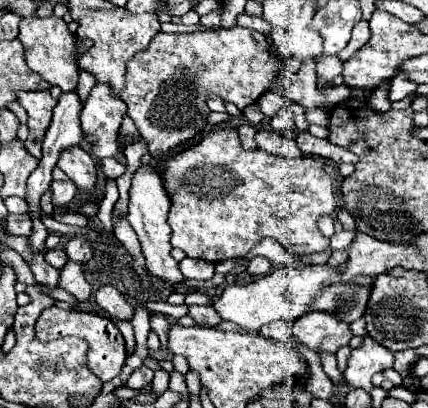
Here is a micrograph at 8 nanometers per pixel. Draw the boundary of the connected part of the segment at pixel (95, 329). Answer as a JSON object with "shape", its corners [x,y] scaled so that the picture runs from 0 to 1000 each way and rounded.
{"shape":[[[114,752],[96,767],[84,787],[82,819],[91,836],[114,838],[133,826],[175,824],[189,831],[203,831],[208,841],[208,900],[213,909],[236,929],[236,934],[259,934],[264,924],[273,924],[283,914],[283,900],[297,880],[297,855],[292,855],[292,836],[287,836],[287,821],[278,816],[273,797],[250,782],[250,777],[236,777],[227,767],[194,767],[194,762],[152,762],[152,757],[138,757],[138,752]]]}

